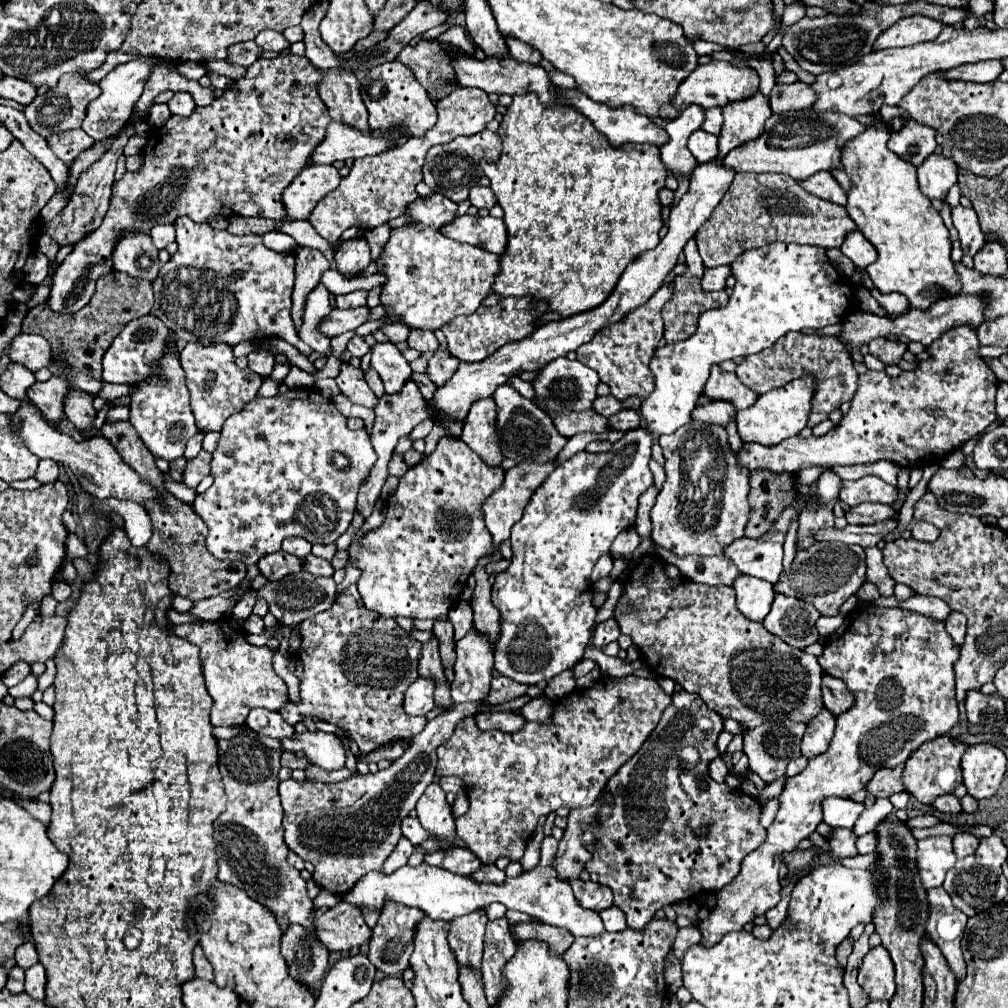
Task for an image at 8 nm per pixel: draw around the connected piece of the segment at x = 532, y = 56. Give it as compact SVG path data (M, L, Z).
M506 37L506 43L508 43L508 49L510 49L510 55L520 61L520 63L530 63L530 65L538 65L542 61L542 55L540 51L536 51L534 47L526 45L526 43L520 43L518 39L512 39L512 37Z

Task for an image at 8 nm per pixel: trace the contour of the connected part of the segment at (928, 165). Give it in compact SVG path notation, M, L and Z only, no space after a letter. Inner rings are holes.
M932 153L920 167L918 167L918 183L920 191L928 199L946 201L950 187L956 183L956 163L944 155Z

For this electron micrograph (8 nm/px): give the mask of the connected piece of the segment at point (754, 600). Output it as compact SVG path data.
M738 575L734 579L734 591L736 591L736 603L738 609L752 621L762 621L770 605L774 601L774 589L770 583L764 583L750 575Z

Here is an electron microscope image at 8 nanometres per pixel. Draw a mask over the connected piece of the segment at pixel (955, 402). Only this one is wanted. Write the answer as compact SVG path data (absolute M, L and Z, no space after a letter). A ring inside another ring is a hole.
M956 327L936 339L926 351L932 359L922 361L916 371L902 371L896 379L888 377L884 371L866 371L858 377L858 391L850 403L850 411L838 423L836 429L826 433L824 437L790 437L778 445L766 447L760 443L744 443L740 451L736 451L736 465L740 469L754 471L772 471L772 473L796 473L806 467L824 467L832 469L834 465L858 465L858 463L874 463L880 459L888 459L898 467L928 467L940 463L944 455L956 451L968 439L982 433L994 419L994 397L998 389L998 379L994 371L978 355L978 339L976 329L972 327Z

